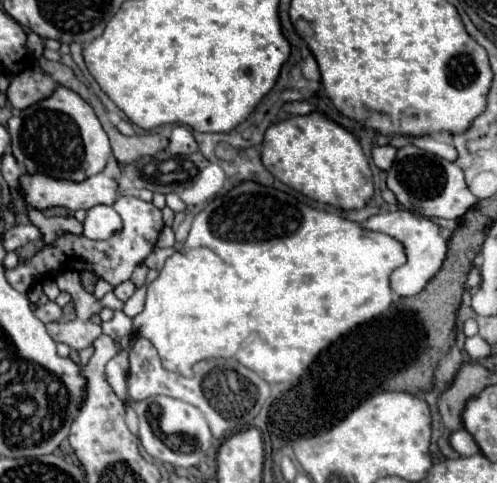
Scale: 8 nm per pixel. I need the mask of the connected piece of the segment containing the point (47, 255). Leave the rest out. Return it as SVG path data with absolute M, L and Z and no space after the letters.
M120 196L116 200L114 208L122 218L124 228L118 234L114 234L110 240L94 242L84 236L72 236L72 234L60 236L54 244L44 246L40 252L36 252L26 264L16 266L14 270L6 270L6 280L22 294L26 294L34 282L48 278L48 274L56 276L58 272L64 272L64 268L72 268L72 270L80 270L80 272L92 270L98 278L104 278L112 286L118 286L120 282L130 280L134 268L146 260L146 256L152 252L152 248L158 240L158 234L164 226L162 212L154 204L134 198L134 196Z

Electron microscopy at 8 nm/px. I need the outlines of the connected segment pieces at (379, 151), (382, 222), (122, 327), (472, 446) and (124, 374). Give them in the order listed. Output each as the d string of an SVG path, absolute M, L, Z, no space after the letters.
M376 146L372 150L372 158L374 158L374 164L380 168L380 170L388 170L394 162L394 156L396 156L396 148L392 146Z
M394 210L394 212L386 212L386 214L376 214L370 216L364 224L366 230L372 232L382 232L388 234L392 238L396 238L398 242L402 242L404 252L406 252L406 264L396 268L390 274L390 286L398 296L414 296L418 294L428 280L440 270L444 258L446 258L446 250L448 250L448 240L444 240L440 236L440 226L436 226L432 220L424 218L424 216L416 216L408 210Z
M114 312L114 318L110 322L102 322L102 332L120 342L122 336L128 336L132 332L132 318L128 318L124 312Z
M456 430L456 432L452 432L452 434L450 434L450 446L452 446L458 454L462 454L462 456L474 456L474 454L480 452L478 446L476 446L476 442L474 442L474 438L472 438L466 430Z
M118 352L108 364L106 364L106 378L116 396L122 400L124 406L128 406L128 352Z

